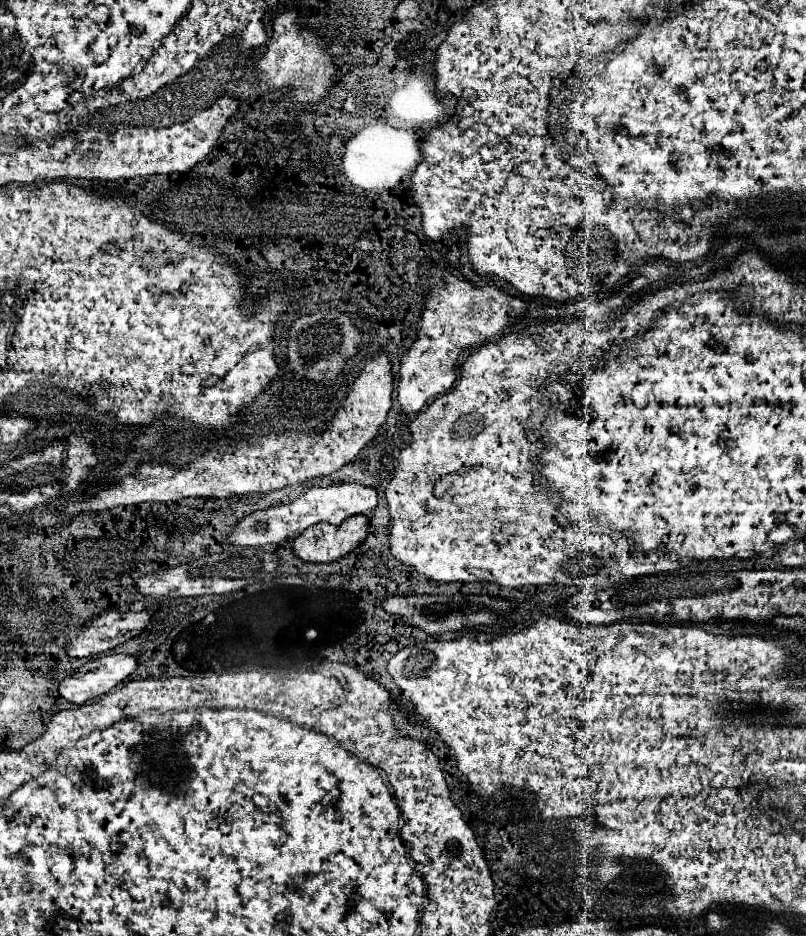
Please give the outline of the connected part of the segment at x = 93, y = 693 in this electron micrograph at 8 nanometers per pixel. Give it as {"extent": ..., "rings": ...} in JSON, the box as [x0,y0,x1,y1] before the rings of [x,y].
{"extent":[59,653,139,705],"rings":[[[107,653],[91,659],[79,667],[73,675],[65,677],[59,685],[63,699],[83,705],[89,699],[109,693],[115,685],[125,681],[139,665],[139,657],[133,653]]]}

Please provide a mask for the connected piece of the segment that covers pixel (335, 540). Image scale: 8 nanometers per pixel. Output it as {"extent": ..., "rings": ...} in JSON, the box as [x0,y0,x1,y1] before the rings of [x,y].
{"extent":[293,515,369,563],"rings":[[[353,515],[341,525],[317,523],[305,529],[293,543],[295,553],[305,561],[331,563],[357,549],[369,535],[369,517]]]}

